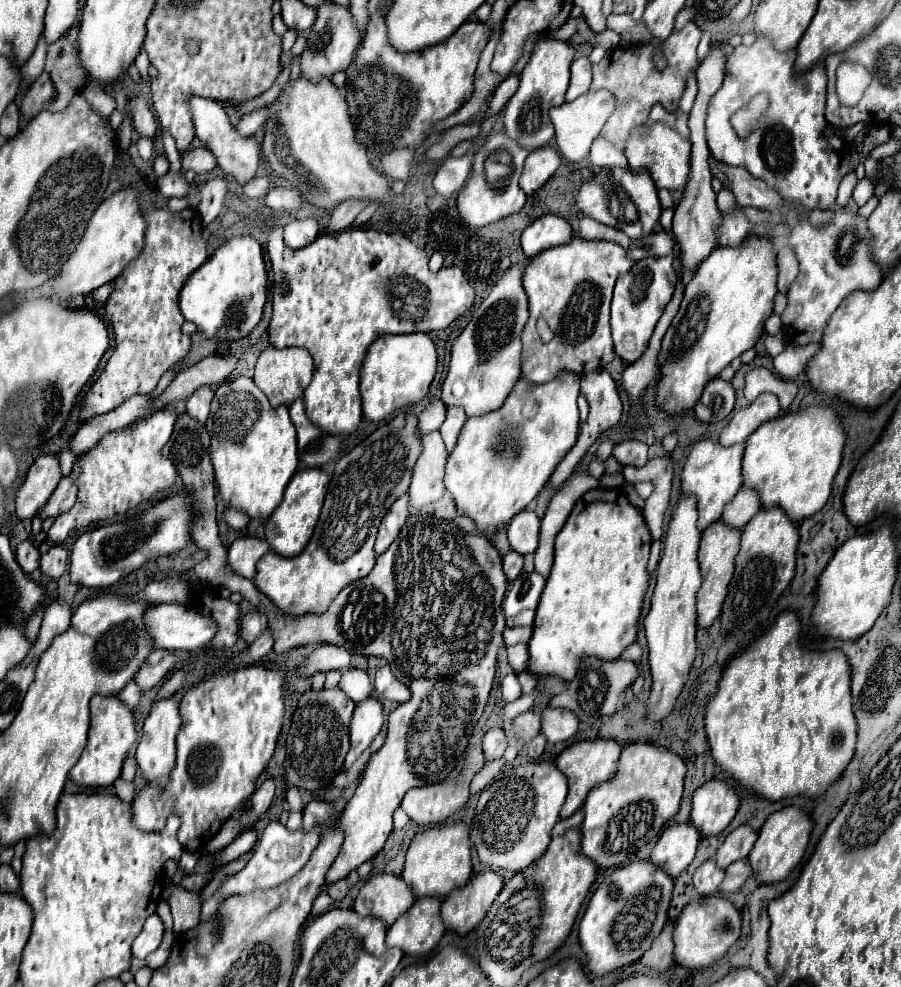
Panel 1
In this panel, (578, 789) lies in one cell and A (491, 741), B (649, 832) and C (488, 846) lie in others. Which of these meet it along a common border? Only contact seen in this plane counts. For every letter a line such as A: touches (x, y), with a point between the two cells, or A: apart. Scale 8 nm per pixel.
A: apart
B: touches (601, 784)
C: touches (567, 789)

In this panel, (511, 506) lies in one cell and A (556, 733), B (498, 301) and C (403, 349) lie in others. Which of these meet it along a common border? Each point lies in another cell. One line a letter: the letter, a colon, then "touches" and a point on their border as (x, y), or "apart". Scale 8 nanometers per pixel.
A: apart
B: touches (501, 404)
C: apart

